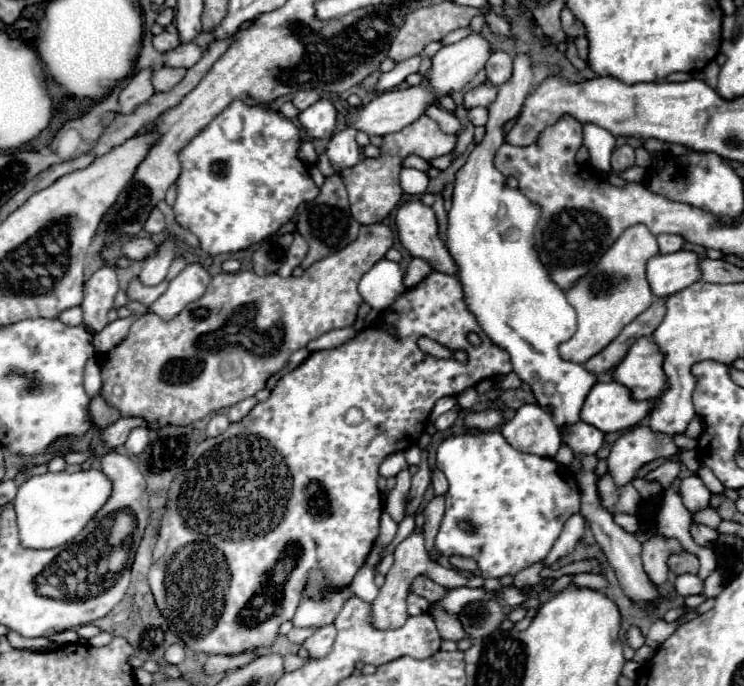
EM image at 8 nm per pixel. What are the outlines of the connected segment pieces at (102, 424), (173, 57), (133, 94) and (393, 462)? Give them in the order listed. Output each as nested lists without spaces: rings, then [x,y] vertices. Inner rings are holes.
[[[97,395],[93,401],[91,401],[91,415],[93,415],[93,423],[99,427],[99,429],[105,429],[107,425],[115,423],[121,415],[117,409],[109,407],[101,395]]]
[[[183,43],[177,49],[167,53],[165,65],[189,69],[189,67],[193,67],[201,59],[201,55],[203,55],[203,51],[201,51],[201,47],[197,47],[197,43]]]
[[[141,69],[133,75],[119,95],[119,113],[129,115],[155,93],[151,85],[151,69]]]
[[[397,451],[397,453],[389,455],[389,457],[381,463],[379,475],[381,475],[381,477],[395,477],[395,475],[397,475],[401,469],[405,469],[405,467],[407,467],[407,461],[405,461],[403,453]]]

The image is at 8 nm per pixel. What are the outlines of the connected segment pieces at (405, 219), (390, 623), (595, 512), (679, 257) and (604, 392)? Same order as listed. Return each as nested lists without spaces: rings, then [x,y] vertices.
[[[409,199],[397,207],[395,225],[401,245],[413,257],[425,257],[437,271],[449,275],[457,273],[455,261],[437,235],[437,219],[431,207],[423,205],[419,199]]]
[[[421,531],[411,533],[405,541],[401,541],[401,543],[395,547],[393,555],[395,555],[395,563],[393,563],[393,567],[389,569],[389,573],[385,575],[385,585],[381,587],[377,599],[373,601],[373,623],[375,623],[375,627],[379,627],[379,629],[397,629],[397,627],[401,627],[401,625],[407,621],[407,605],[405,605],[407,587],[409,587],[409,585],[413,583],[413,579],[419,577],[419,575],[425,575],[425,577],[429,577],[429,579],[432,579],[447,589],[461,586],[470,588],[483,587],[483,578],[481,576],[473,576],[477,577],[477,579],[473,579],[473,577],[466,578],[463,577],[457,569],[455,569],[455,573],[451,573],[451,569],[445,569],[445,567],[437,565],[435,561],[431,561],[431,557],[429,557],[429,553],[427,553],[427,549],[425,549],[425,545],[423,545],[423,533],[421,533]]]
[[[595,455],[583,457],[583,471],[577,475],[577,483],[581,487],[581,515],[587,519],[587,523],[591,527],[597,543],[605,551],[605,557],[607,557],[609,565],[615,569],[615,575],[619,579],[625,595],[631,597],[633,601],[637,601],[639,605],[655,603],[655,601],[659,601],[659,593],[657,593],[655,585],[651,583],[651,579],[647,577],[647,573],[643,569],[643,563],[641,563],[641,543],[637,541],[637,537],[633,533],[623,531],[613,521],[613,515],[601,507],[601,501],[599,501],[599,495],[597,495],[597,485],[595,485],[597,483],[597,475],[593,473],[595,463],[597,463]]]
[[[691,251],[655,255],[647,263],[647,281],[655,297],[675,295],[699,279],[699,257]]]
[[[597,381],[581,407],[581,421],[603,433],[623,431],[639,425],[655,401],[635,401],[631,391],[615,381]]]

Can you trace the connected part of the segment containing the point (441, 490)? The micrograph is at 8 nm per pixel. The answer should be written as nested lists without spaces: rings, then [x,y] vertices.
[[[433,469],[433,475],[431,475],[431,485],[433,485],[435,495],[445,495],[445,491],[449,489],[449,483],[447,483],[445,475],[443,475],[439,469]]]

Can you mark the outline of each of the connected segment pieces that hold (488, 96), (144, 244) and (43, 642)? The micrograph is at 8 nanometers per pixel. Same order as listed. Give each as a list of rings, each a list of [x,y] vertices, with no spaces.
[[[485,83],[485,85],[479,85],[479,87],[475,87],[475,89],[471,89],[471,91],[465,93],[463,107],[465,109],[479,107],[479,105],[487,107],[495,97],[497,97],[497,89],[491,83]]]
[[[131,237],[131,239],[121,243],[121,251],[125,257],[139,261],[139,259],[149,257],[155,251],[155,243],[151,239],[145,239],[145,237]]]
[[[9,631],[7,633],[7,639],[9,639],[9,643],[13,645],[13,647],[17,647],[17,649],[41,649],[41,647],[49,647],[49,639],[45,639],[45,637],[39,637],[39,639],[25,639],[23,635],[17,635],[15,631]]]

